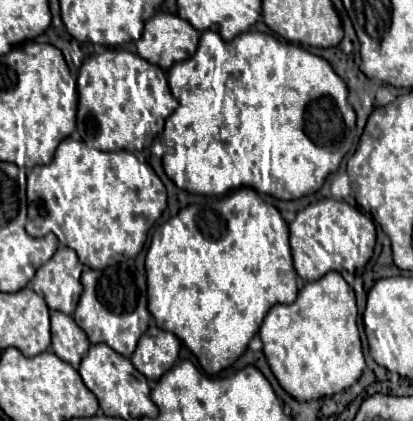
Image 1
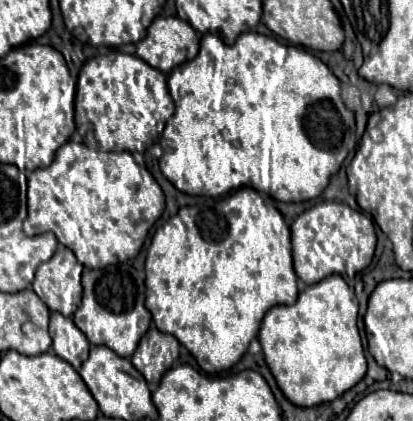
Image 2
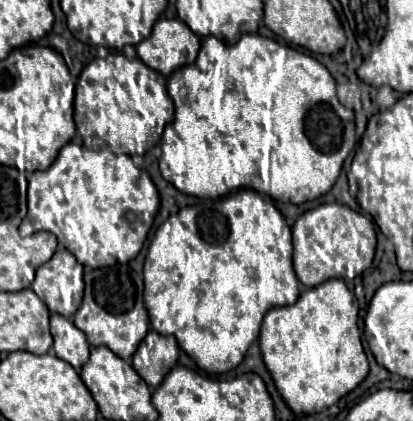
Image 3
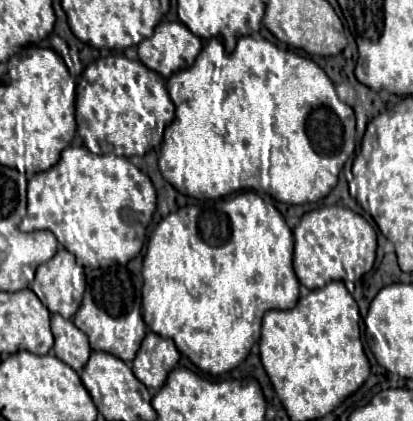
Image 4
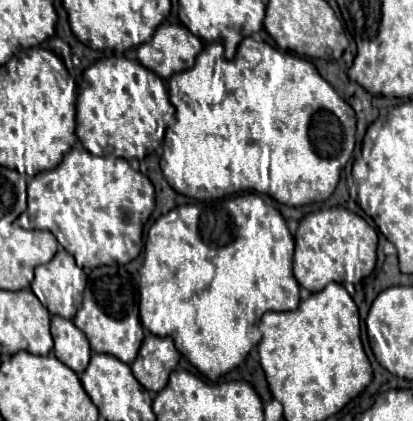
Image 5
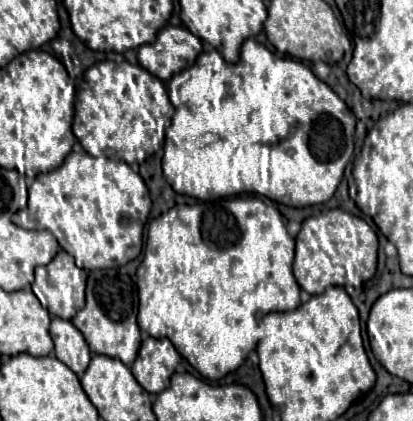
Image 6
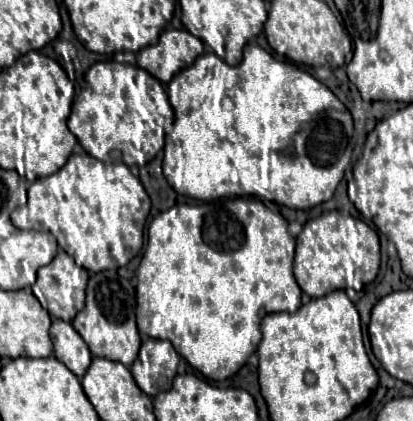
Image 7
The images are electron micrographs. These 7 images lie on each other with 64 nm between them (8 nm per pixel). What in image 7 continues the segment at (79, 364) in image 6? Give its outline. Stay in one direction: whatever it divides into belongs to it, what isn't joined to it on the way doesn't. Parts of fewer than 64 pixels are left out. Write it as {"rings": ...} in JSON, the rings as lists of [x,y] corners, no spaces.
{"rings":[[[54,320],[50,326],[50,338],[54,342],[54,356],[64,362],[78,378],[82,378],[92,362],[92,354],[82,336],[74,330],[72,324]]]}

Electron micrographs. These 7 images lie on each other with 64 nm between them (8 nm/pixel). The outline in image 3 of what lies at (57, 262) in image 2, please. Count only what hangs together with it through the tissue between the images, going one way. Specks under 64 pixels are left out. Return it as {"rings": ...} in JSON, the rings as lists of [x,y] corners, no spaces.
{"rings":[[[60,246],[56,254],[36,270],[31,289],[50,308],[50,312],[70,318],[82,302],[82,264]]]}

